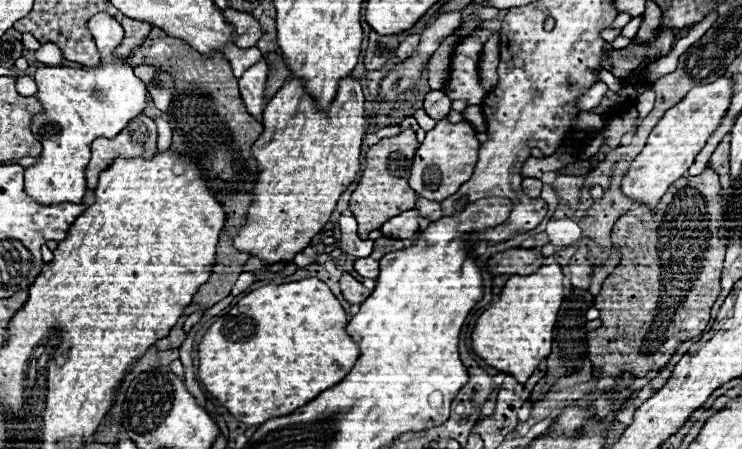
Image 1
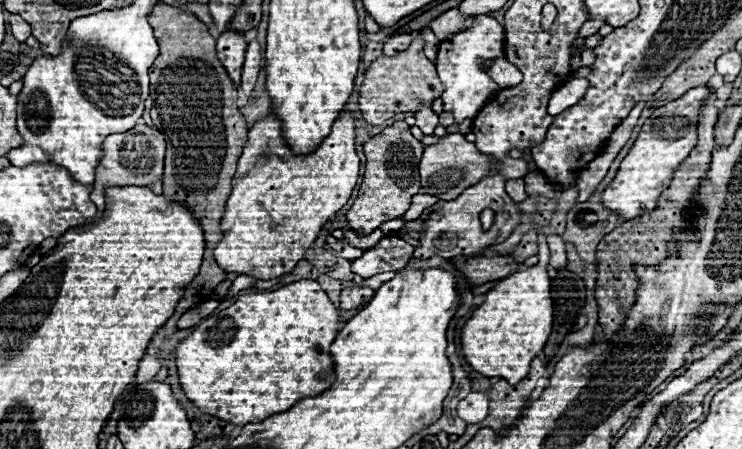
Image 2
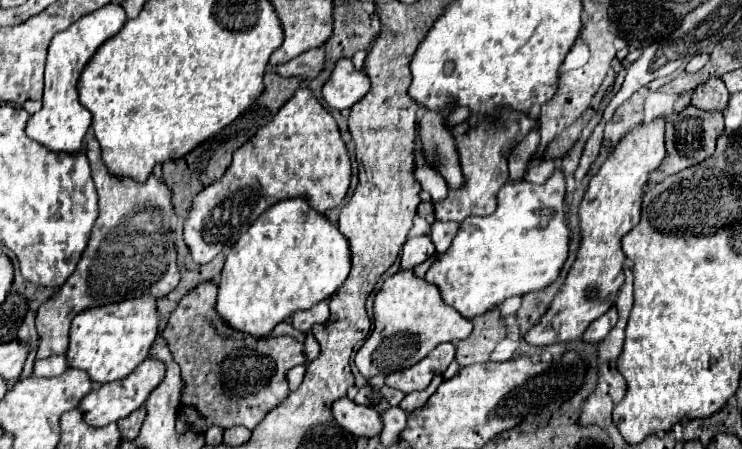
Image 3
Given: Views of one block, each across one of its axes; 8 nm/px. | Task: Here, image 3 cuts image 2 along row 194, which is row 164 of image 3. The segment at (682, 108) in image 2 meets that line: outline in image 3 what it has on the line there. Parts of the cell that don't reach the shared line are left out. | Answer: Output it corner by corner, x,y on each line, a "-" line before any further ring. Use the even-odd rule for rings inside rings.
656,118
648,126
642,124
630,130
600,166
598,174
592,176
578,208
580,244
576,250
576,260
550,308
524,336
528,344
550,346
556,342
578,340
596,318
610,310
612,298
618,296
618,290
624,284
624,252
620,240
640,222
640,206
648,182
648,172
656,170
664,156
664,120

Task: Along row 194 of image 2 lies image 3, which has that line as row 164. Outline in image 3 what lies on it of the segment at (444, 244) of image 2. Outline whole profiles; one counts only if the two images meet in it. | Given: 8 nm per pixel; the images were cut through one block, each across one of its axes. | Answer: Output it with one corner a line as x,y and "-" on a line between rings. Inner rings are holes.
502,110
500,122
496,126
484,124
478,118
466,120
452,128
454,144
460,158
460,168
464,176
464,184
460,188
448,188
448,196
434,204
434,218
440,222
462,222
468,216
486,216
496,208
498,188
508,180
508,156
516,144
524,140
524,136
532,130
538,130
538,122
528,114

